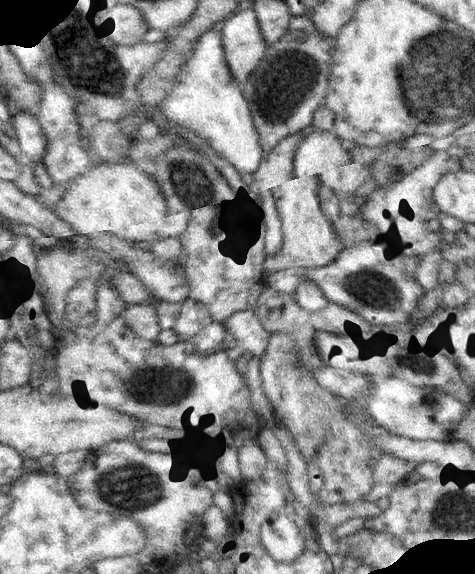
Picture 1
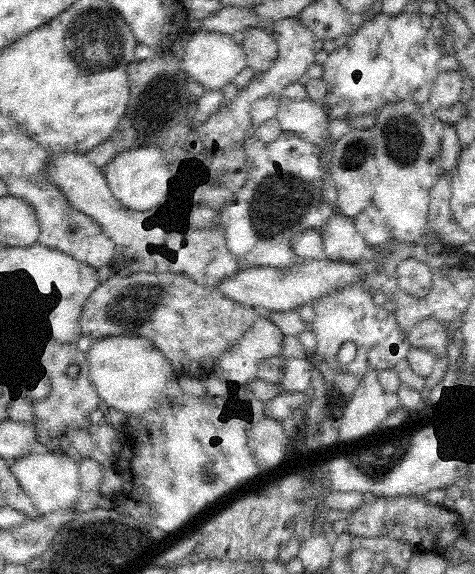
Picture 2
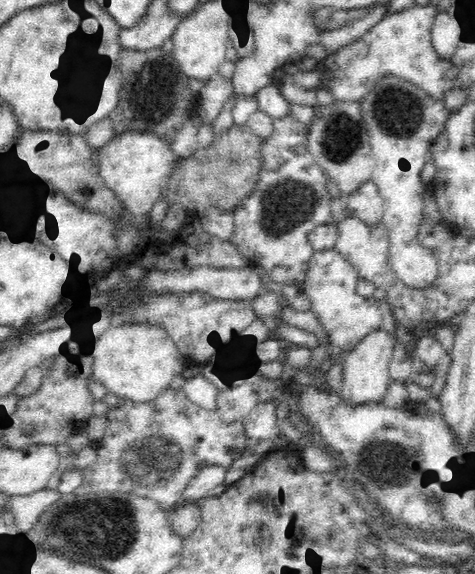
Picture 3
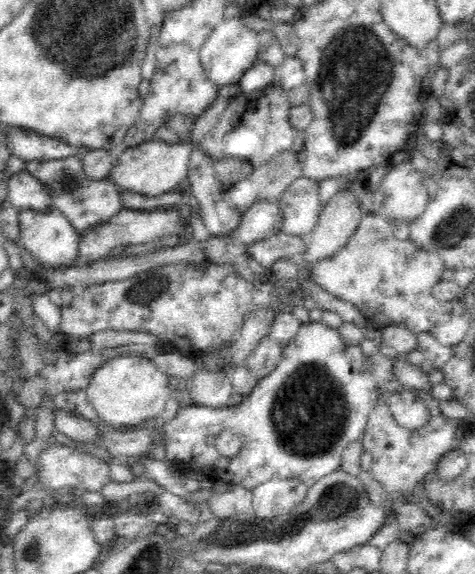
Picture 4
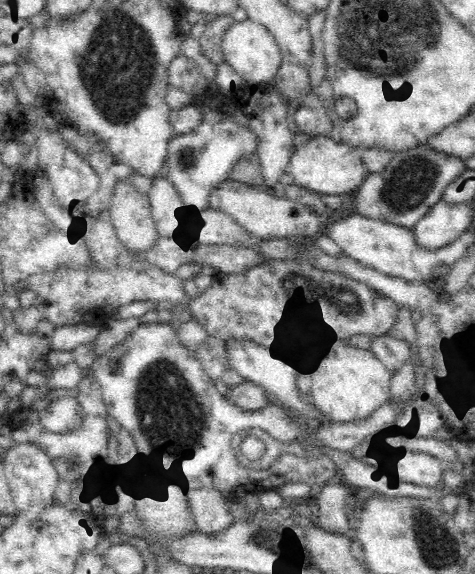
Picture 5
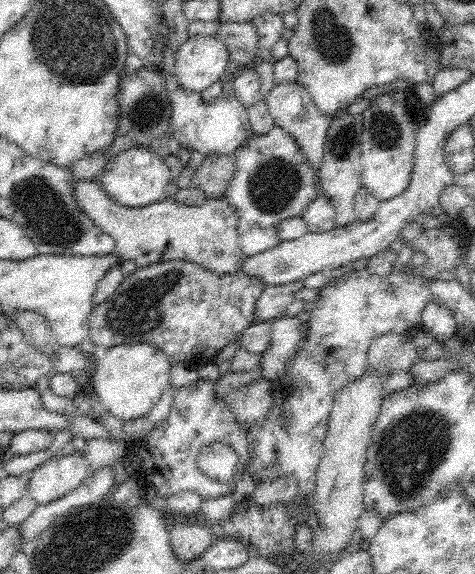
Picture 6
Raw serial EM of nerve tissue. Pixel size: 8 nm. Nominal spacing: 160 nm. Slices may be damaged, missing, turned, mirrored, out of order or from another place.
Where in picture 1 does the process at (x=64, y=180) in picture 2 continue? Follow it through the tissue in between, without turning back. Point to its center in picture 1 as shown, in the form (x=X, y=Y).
(x=310, y=242)

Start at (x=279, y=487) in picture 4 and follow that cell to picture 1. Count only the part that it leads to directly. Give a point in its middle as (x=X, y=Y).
(x=17, y=371)

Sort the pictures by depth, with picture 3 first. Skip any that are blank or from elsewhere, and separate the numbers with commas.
3, 2, 6, 1, 5, 4

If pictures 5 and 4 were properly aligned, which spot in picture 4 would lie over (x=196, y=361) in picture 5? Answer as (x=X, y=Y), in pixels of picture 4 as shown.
(x=278, y=361)

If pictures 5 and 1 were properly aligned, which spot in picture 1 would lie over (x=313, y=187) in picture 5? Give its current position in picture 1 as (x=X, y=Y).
(x=326, y=181)

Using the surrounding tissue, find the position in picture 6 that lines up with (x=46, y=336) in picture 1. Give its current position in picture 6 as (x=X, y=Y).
(x=244, y=503)

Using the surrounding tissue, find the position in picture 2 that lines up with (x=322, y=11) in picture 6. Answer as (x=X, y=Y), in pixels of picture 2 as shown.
(x=351, y=31)

